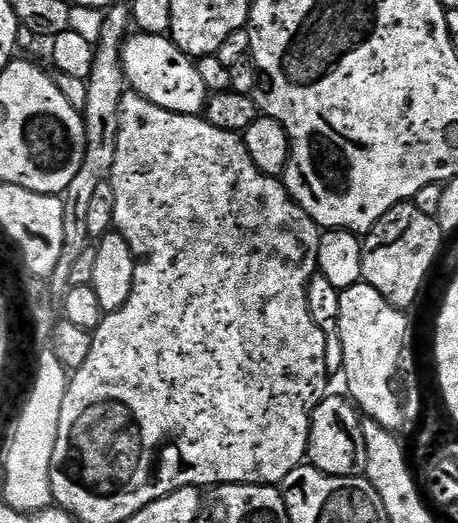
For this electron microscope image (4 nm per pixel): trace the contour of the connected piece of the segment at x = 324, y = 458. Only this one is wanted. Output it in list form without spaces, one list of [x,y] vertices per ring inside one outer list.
[[[326,395],[315,407],[309,424],[308,464],[332,477],[363,477],[367,471],[367,443],[363,443],[363,417],[348,396]]]

